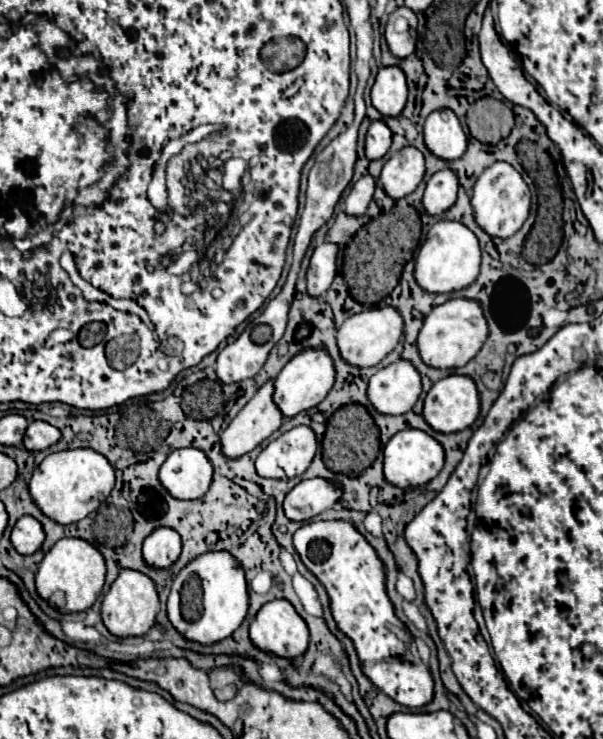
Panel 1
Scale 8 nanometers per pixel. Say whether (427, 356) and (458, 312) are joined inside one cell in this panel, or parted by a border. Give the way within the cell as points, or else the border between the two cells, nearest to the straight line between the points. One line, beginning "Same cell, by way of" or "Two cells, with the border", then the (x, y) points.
Same cell, by way of (448, 338)

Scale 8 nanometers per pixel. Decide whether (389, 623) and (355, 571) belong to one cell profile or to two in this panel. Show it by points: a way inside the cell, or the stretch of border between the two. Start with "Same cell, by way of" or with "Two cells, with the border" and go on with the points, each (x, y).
Same cell, by way of (373, 608)

